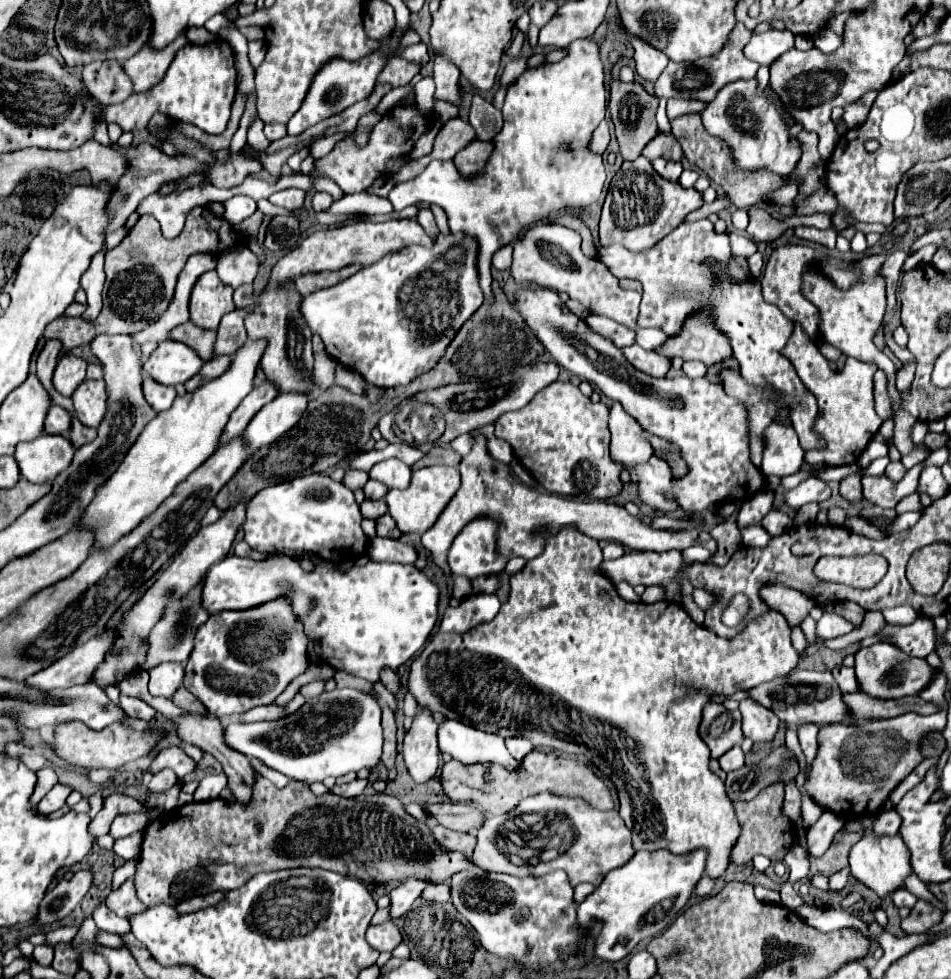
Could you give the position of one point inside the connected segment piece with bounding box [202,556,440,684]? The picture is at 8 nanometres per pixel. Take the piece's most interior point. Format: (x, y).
(367, 618)

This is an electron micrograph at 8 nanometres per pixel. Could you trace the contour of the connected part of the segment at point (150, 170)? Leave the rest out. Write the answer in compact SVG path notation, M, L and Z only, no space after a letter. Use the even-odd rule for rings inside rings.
M110 144L110 148L122 152L124 156L128 156L128 166L126 166L126 172L124 176L120 178L120 190L122 194L128 194L126 200L122 200L122 194L116 192L116 196L112 198L112 204L110 208L114 210L112 212L112 222L110 226L124 226L128 216L136 210L136 204L140 204L140 200L152 192L158 192L158 188L164 184L164 182L172 182L172 180L178 180L180 176L188 176L200 168L210 168L208 164L196 164L196 160L188 160L184 156L176 156L176 158L170 158L166 156L160 148L152 146L152 144L138 144L138 146L118 146L118 144Z

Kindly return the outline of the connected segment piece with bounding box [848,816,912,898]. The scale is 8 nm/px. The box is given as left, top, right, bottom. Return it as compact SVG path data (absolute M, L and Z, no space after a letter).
M876 816L860 820L864 836L850 848L848 862L850 862L852 876L858 878L868 888L872 888L880 898L884 898L886 894L894 892L904 884L904 878L912 872L912 868L908 866L908 848L904 846L904 840L900 840L900 836L878 836L872 830L874 820Z

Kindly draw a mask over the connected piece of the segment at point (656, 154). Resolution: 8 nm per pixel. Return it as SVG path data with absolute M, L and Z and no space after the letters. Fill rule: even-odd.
M658 134L656 140L652 140L648 148L644 148L642 156L646 156L648 160L664 158L672 162L682 162L682 148L672 134Z

